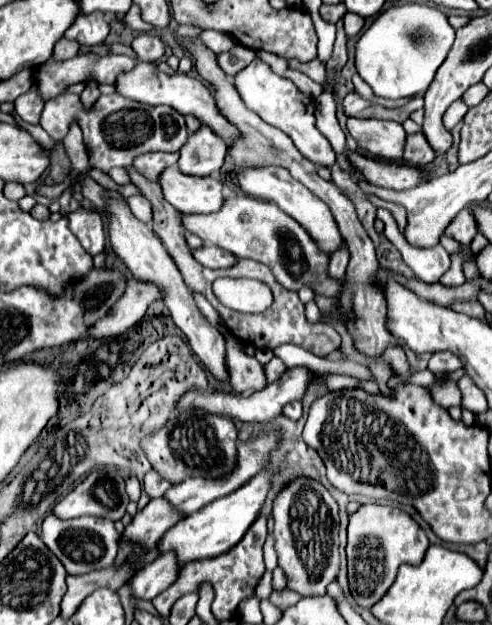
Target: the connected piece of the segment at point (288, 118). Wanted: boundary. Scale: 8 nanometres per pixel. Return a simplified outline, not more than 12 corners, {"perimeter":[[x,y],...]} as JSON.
{"perimeter":[[267,62],[233,78],[241,100],[317,166],[335,164],[315,100]]}

